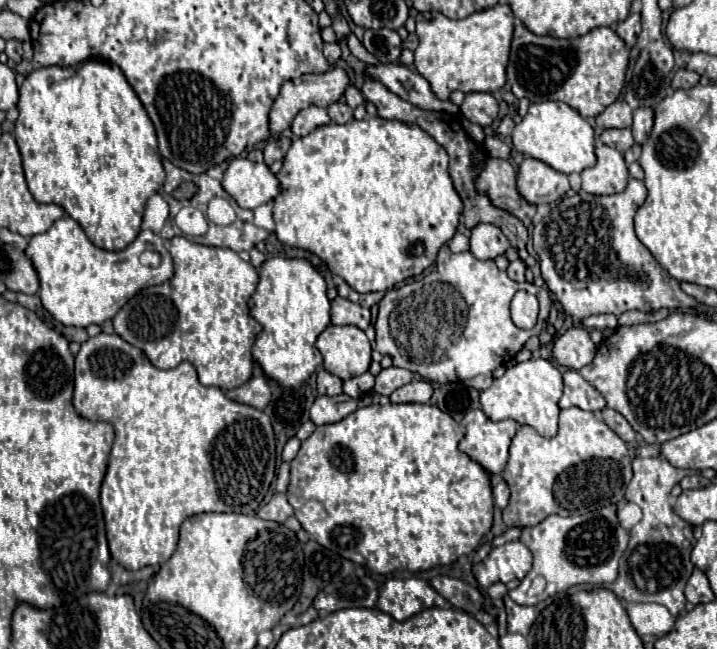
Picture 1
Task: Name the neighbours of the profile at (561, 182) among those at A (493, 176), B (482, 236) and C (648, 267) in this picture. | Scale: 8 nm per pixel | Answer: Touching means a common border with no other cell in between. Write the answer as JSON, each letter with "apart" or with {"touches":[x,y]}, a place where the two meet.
{"A":{"touches":[521,193]},"B":"apart","C":{"touches":[560,199]}}

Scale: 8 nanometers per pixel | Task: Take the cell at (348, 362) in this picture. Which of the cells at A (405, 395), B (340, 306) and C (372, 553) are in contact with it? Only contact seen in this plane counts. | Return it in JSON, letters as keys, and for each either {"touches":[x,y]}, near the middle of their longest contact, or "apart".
{"A":"apart","B":{"touches":[348,324]},"C":"apart"}

